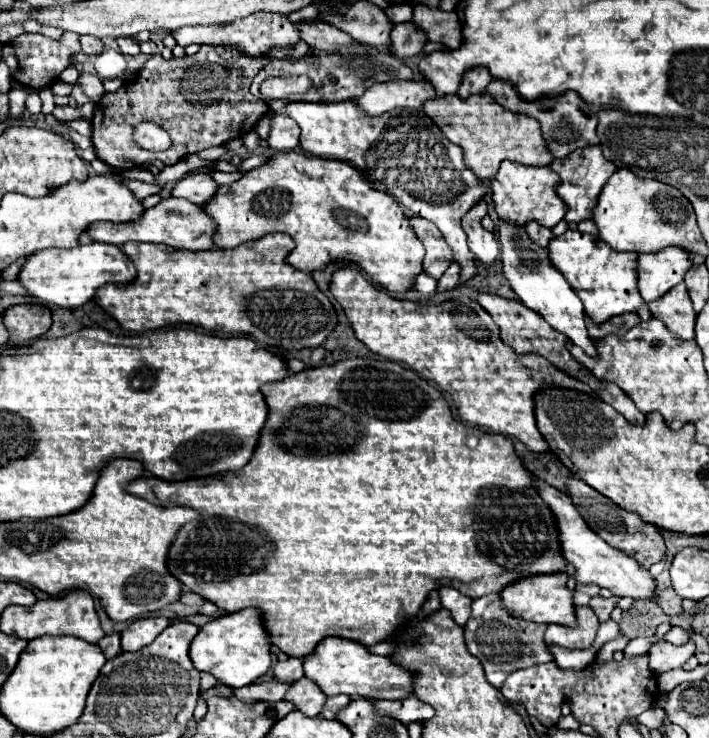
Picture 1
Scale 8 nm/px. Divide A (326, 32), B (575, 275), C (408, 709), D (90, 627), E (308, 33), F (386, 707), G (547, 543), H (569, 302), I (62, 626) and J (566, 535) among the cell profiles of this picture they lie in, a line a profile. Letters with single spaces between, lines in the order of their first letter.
A E
B
C F
D I
G
H
J

